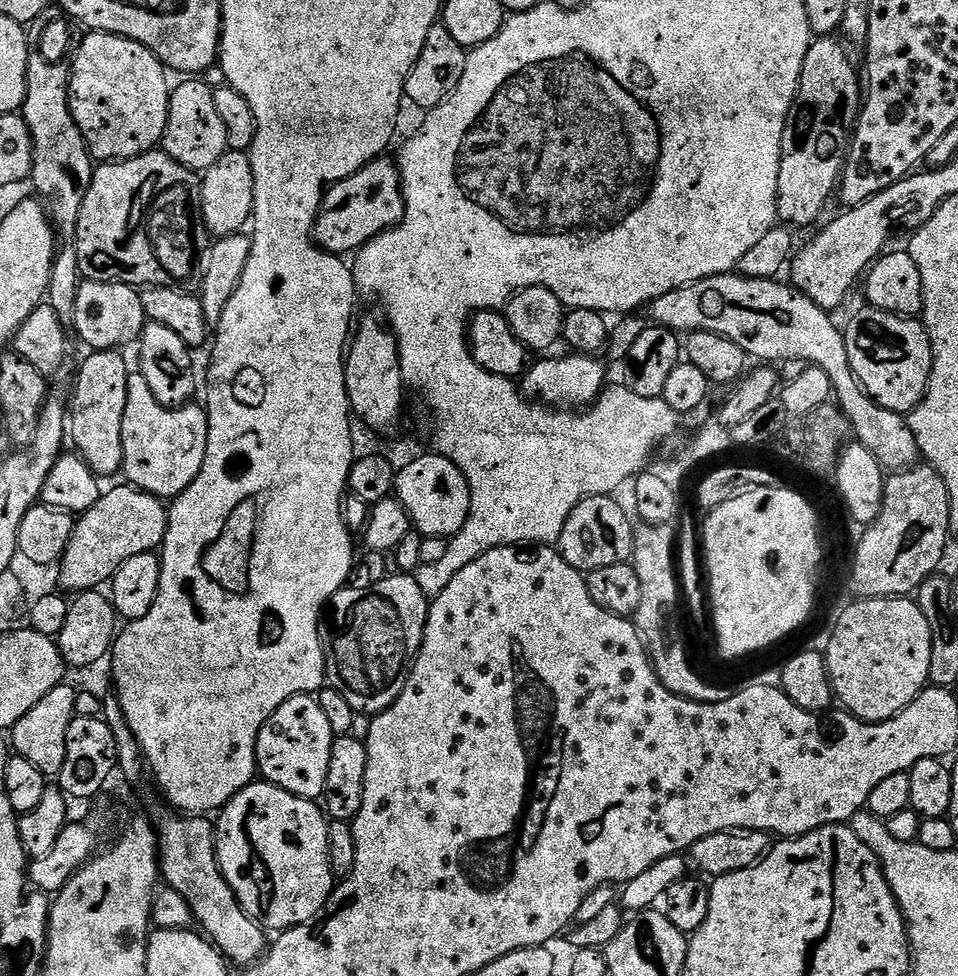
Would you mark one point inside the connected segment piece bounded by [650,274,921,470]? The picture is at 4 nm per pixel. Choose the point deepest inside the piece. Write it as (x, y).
(771, 321)

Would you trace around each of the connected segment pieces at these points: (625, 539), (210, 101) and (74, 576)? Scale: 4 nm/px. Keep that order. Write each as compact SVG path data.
M591 496L578 506L566 518L566 526L562 526L562 534L558 541L560 557L574 570L582 574L602 570L602 566L618 566L627 564L632 558L633 521L628 521L622 505L612 496Z
M184 78L180 85L171 89L168 97L168 117L166 118L166 130L162 141L162 150L174 162L186 166L191 172L203 174L229 151L228 139L226 138L226 125L218 114L218 106L214 103L214 90L203 78Z
M123 487L109 492L107 489L92 509L77 519L70 546L66 546L66 554L59 562L60 583L72 594L91 592L107 585L122 562L130 562L130 558L138 554L156 552L164 543L169 505L141 488Z

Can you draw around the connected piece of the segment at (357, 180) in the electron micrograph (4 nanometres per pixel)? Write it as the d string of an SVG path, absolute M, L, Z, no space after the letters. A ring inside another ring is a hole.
M388 158L372 160L350 178L329 188L316 217L314 239L326 252L355 253L378 234L393 228L404 217L404 188L400 185L400 169Z

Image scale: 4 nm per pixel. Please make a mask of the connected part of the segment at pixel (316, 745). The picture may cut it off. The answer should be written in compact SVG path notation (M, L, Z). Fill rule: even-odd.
M315 695L295 696L278 710L262 726L256 739L256 767L259 775L269 784L277 784L303 800L319 801L324 794L326 774L330 770L330 750L333 742L330 721L322 711Z

